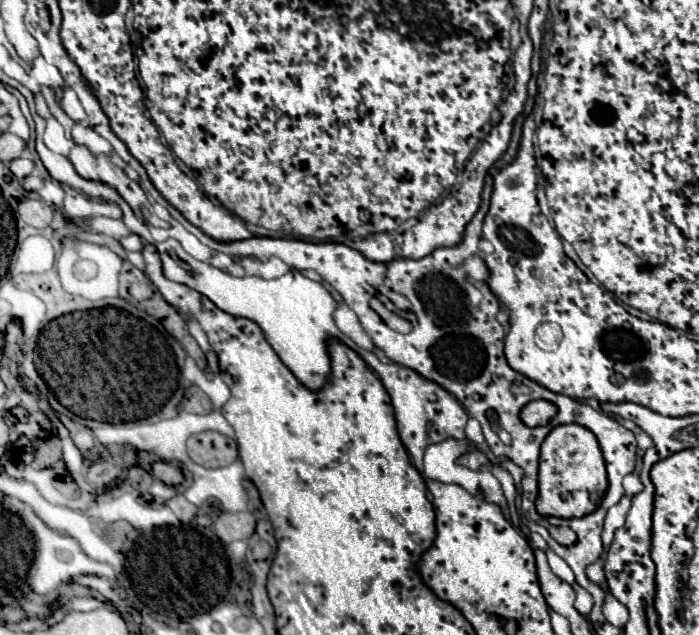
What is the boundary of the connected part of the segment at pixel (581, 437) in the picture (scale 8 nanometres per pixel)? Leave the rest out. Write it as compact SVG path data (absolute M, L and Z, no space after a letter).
M581 424L555 426L541 446L539 460L539 498L537 512L543 516L559 518L583 518L597 510L597 502L587 498L589 492L607 490L605 458L599 448L597 436Z

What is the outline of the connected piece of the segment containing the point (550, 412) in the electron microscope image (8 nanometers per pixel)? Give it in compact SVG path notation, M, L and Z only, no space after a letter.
M533 400L521 410L521 420L535 428L535 426L545 426L549 420L557 414L557 406L549 400Z

